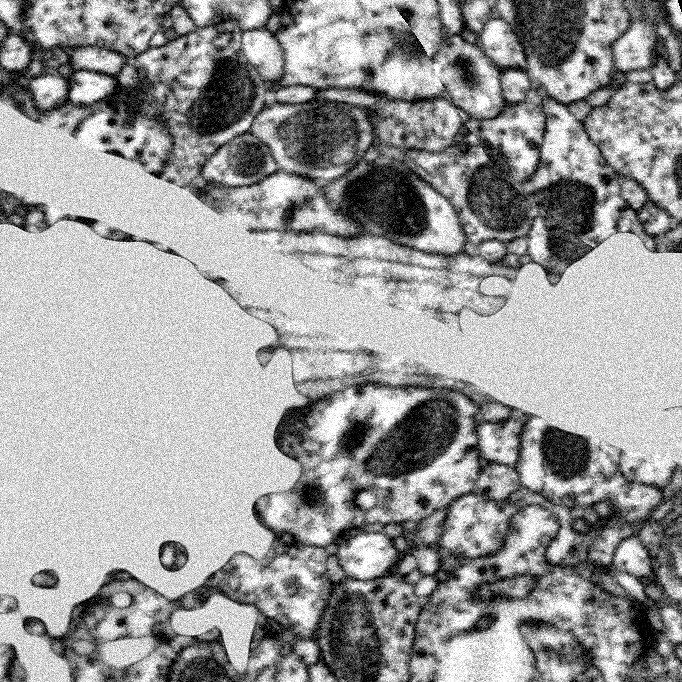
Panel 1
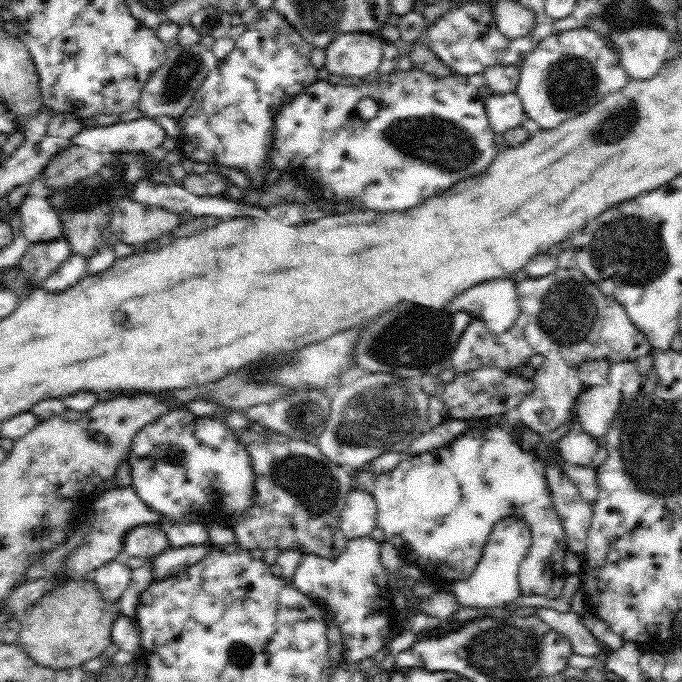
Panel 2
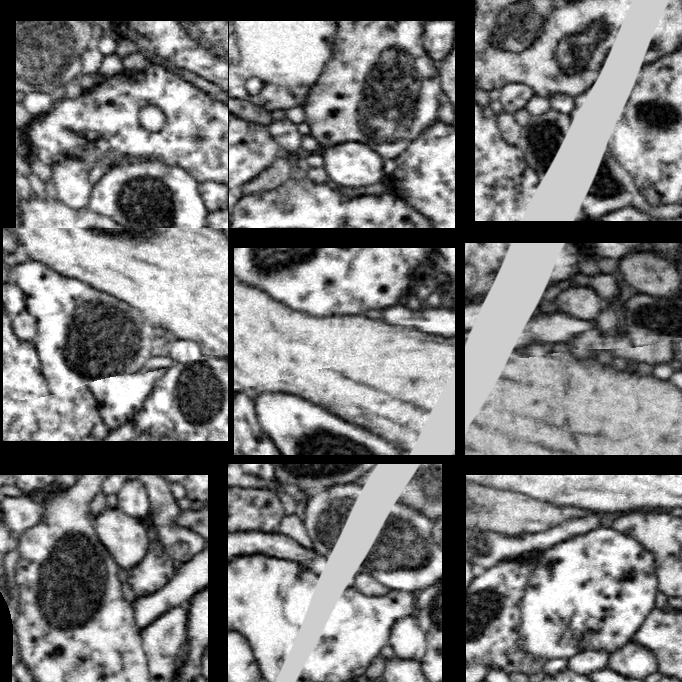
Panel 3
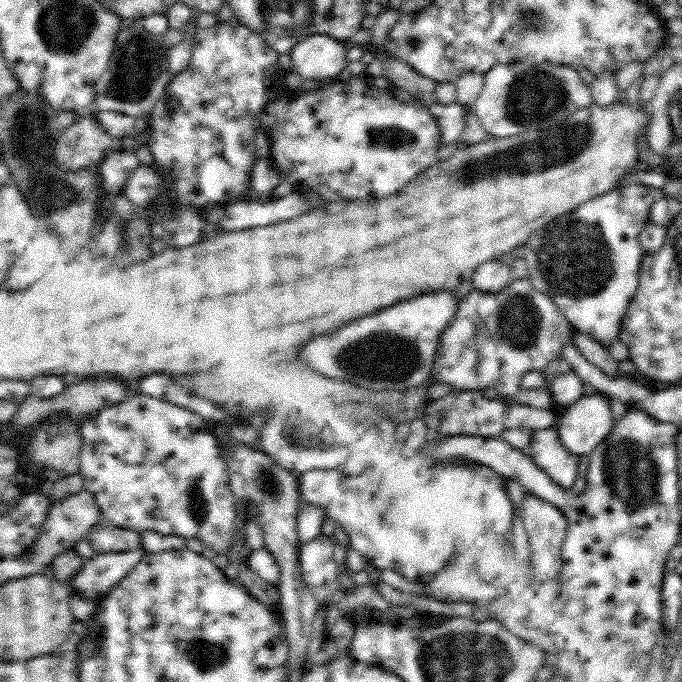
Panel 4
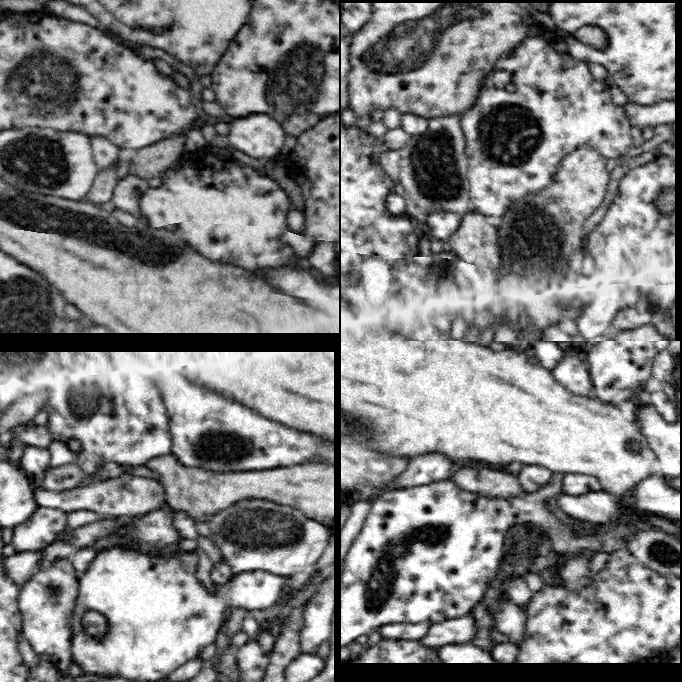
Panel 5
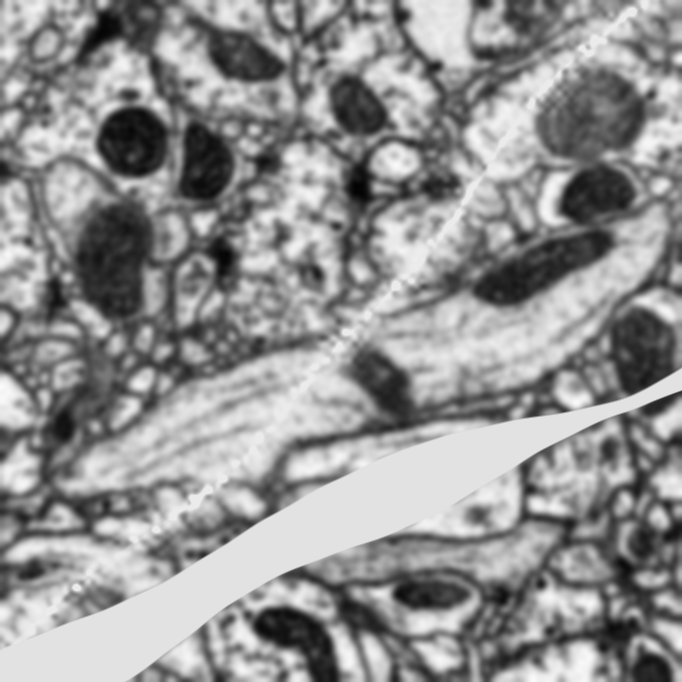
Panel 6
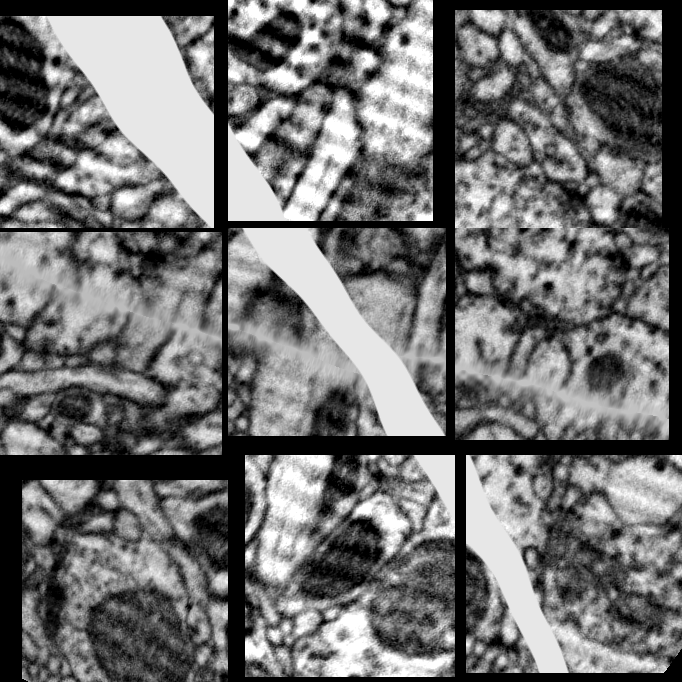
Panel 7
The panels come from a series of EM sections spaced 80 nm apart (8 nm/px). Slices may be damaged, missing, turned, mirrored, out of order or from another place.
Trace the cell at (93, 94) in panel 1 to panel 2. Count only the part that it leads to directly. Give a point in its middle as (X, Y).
(181, 535)

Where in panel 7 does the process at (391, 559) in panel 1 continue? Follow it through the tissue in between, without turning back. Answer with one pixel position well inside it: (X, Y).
(548, 368)

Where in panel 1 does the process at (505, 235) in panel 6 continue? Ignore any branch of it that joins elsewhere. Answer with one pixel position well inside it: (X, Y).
(497, 442)

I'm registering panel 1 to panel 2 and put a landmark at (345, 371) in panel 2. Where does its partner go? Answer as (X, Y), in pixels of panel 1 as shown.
(298, 188)

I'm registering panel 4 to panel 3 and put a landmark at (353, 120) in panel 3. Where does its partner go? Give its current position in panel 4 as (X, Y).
(315, 11)

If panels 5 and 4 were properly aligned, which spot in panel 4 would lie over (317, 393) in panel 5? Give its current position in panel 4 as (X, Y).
(288, 300)

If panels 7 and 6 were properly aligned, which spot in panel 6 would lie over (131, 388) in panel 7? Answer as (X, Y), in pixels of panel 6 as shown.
(594, 513)

